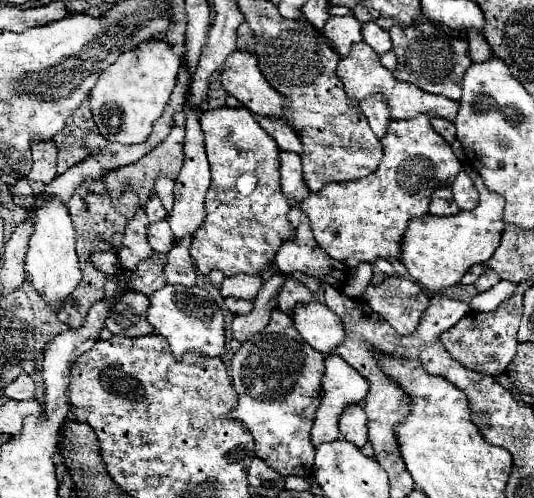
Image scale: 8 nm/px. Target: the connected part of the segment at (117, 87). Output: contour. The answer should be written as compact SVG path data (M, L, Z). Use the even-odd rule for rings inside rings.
M145 41L135 49L121 53L117 61L99 75L95 87L91 89L89 105L99 133L105 139L115 139L123 145L143 143L169 101L179 67L181 57L175 55L163 41Z

